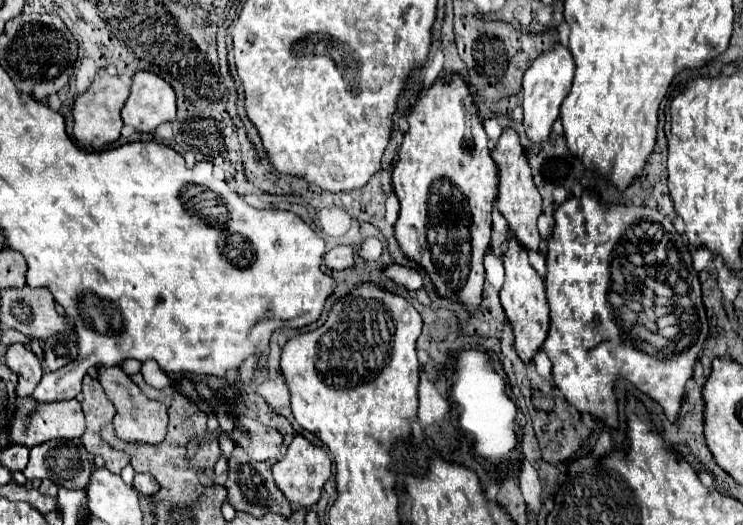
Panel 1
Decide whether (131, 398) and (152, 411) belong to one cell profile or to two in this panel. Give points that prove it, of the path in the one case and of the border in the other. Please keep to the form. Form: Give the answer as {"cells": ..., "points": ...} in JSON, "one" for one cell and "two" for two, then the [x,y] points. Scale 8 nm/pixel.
{"cells":"one","points":[[143,405]]}

